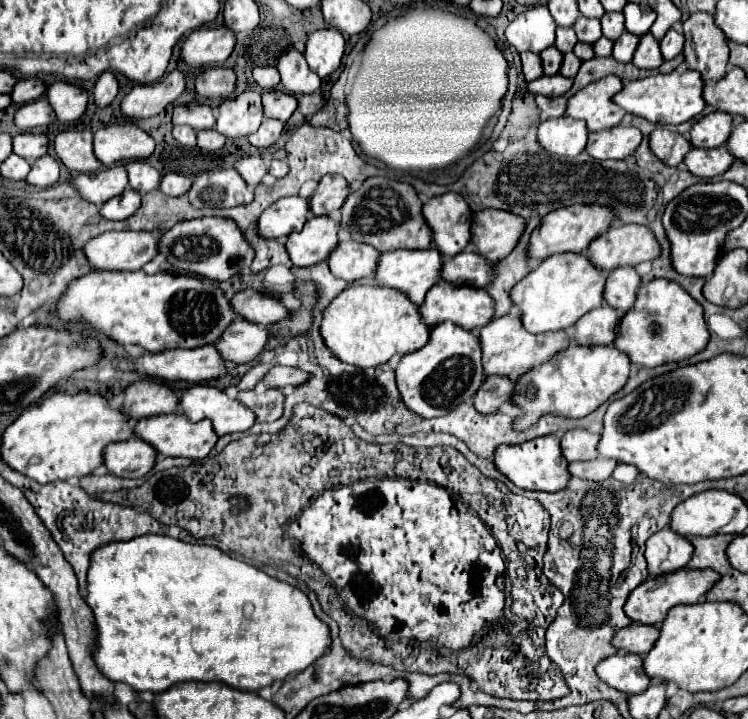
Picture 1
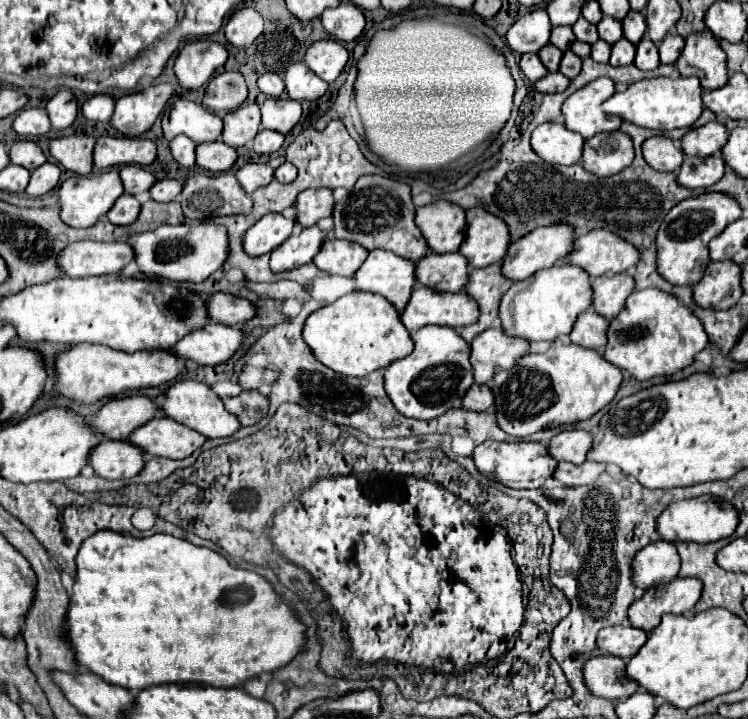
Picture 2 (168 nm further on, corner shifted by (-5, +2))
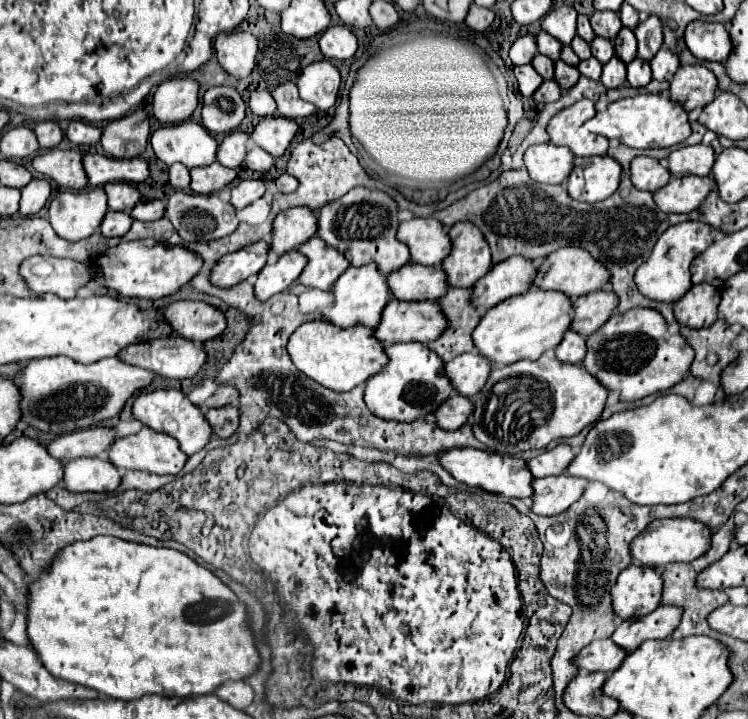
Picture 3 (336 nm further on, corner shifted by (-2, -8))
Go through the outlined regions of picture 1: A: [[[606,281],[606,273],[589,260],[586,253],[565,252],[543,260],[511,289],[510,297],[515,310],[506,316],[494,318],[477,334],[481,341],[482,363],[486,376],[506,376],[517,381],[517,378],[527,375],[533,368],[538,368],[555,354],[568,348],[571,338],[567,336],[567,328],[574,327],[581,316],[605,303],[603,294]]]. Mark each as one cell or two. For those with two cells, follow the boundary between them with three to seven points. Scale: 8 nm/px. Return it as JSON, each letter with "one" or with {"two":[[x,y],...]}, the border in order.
{"A":{"two":[[515,310],[521,315],[522,325],[531,333],[559,329],[565,330]]}}

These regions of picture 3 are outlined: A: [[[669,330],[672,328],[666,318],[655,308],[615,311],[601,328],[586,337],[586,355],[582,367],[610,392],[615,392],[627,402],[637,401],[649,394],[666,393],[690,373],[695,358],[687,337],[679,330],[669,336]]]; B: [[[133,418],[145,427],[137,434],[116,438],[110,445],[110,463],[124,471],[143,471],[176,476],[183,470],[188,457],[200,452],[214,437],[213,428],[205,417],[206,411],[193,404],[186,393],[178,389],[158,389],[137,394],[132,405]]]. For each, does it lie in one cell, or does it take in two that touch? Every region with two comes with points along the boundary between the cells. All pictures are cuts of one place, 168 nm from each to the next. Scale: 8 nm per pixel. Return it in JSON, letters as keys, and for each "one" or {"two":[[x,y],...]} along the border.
{"A":"one","B":{"two":[[145,427],[148,426],[157,432],[168,433],[177,441],[180,449],[187,457]]}}

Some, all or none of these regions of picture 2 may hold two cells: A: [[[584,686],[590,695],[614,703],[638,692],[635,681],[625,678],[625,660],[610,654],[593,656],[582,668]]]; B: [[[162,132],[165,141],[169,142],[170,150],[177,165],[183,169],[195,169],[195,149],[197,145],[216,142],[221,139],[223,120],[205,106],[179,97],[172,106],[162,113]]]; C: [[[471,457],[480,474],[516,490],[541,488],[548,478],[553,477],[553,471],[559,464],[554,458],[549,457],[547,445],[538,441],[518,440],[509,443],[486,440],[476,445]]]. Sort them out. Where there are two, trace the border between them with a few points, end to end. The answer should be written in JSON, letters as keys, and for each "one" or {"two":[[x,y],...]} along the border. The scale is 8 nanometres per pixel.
{"A":"one","B":{"two":[[169,142],[175,136],[182,134],[189,137],[196,145]]},"C":"one"}

